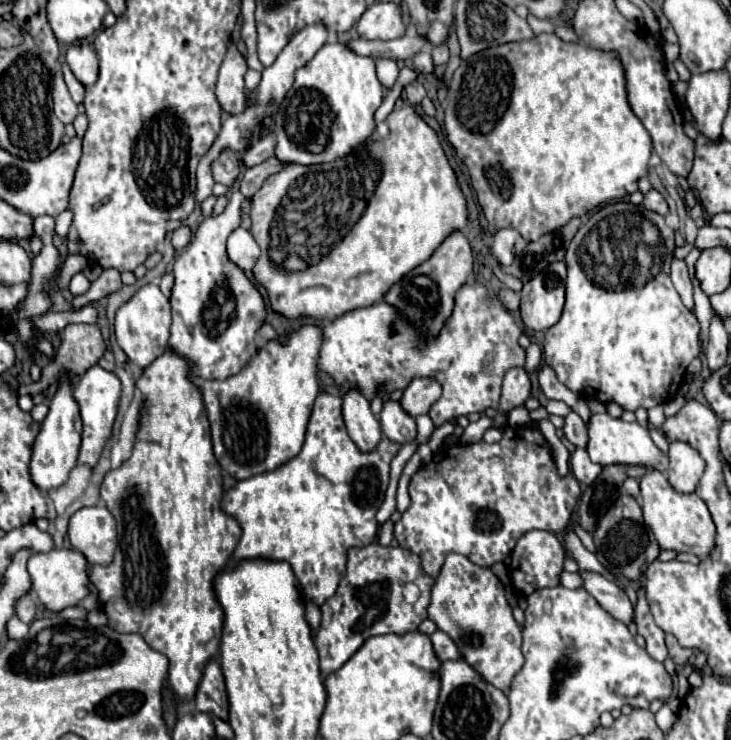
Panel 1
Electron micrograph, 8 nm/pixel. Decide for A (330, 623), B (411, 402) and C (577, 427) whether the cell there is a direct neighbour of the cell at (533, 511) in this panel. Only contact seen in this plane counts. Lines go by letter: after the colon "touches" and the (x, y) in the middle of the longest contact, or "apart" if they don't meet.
A: touches (420, 560)
B: apart
C: apart

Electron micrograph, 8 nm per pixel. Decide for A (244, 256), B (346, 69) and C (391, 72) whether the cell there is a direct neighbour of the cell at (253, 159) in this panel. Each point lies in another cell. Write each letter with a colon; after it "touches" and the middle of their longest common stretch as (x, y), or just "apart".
A: apart
B: touches (275, 140)
C: apart

